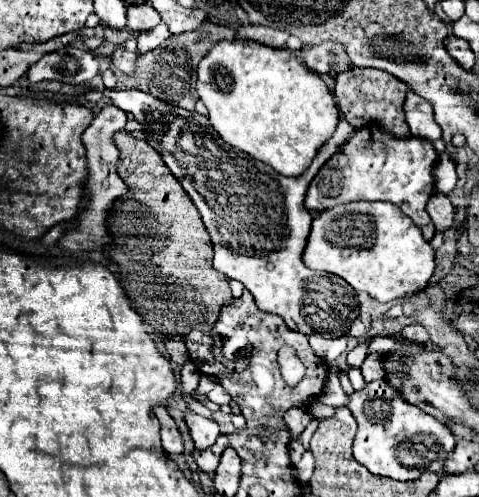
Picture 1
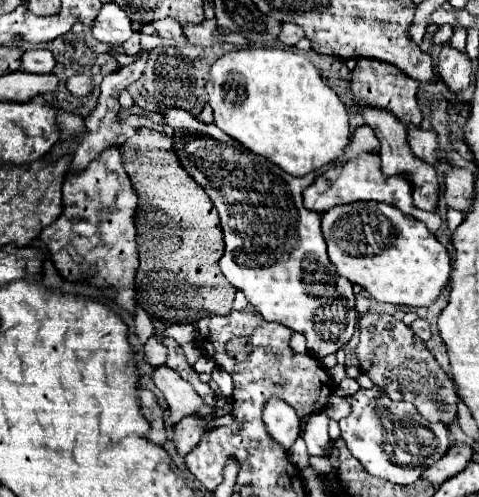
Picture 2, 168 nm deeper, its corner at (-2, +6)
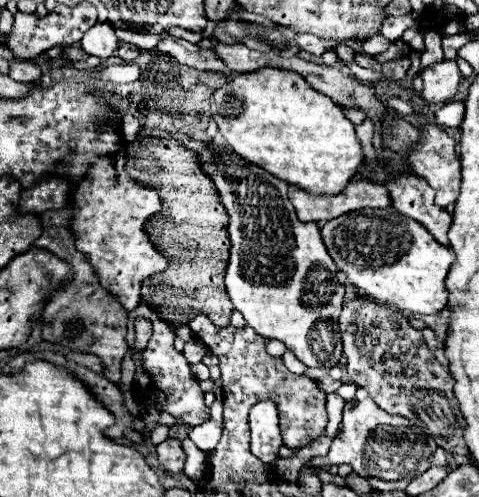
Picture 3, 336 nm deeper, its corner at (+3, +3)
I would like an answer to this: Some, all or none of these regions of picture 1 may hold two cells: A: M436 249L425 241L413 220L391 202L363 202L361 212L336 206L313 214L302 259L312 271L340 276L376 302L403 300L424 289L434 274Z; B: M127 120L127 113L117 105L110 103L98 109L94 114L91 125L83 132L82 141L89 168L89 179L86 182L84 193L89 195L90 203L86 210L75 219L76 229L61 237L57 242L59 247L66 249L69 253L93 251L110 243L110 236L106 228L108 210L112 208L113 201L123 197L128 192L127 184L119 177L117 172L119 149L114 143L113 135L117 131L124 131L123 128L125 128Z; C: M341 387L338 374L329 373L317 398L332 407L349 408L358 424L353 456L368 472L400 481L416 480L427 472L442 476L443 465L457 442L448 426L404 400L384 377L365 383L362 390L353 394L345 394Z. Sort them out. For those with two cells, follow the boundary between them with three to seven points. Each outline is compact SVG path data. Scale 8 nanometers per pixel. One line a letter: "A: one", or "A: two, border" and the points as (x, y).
A: one
B: one
C: one

